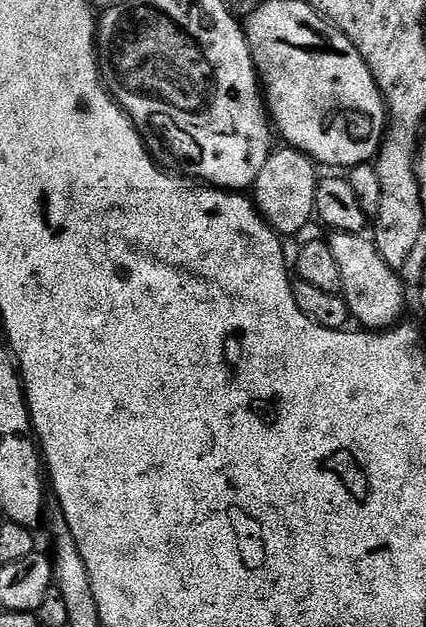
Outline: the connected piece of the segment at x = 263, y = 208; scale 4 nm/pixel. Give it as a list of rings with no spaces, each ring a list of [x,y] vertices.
[[[292,148],[274,149],[263,172],[259,172],[251,187],[251,197],[258,214],[281,236],[294,236],[305,224],[315,218],[315,192],[319,181],[318,167],[308,154]]]

